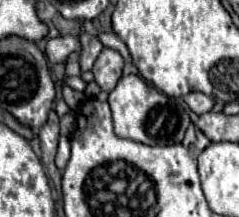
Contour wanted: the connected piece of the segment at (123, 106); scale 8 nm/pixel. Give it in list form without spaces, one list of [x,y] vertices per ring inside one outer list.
[[[123,75],[115,85],[115,89],[109,93],[109,105],[113,111],[115,135],[123,139],[133,139],[145,145],[181,143],[191,123],[187,111],[175,99],[157,91],[151,83],[147,83],[139,75]]]

